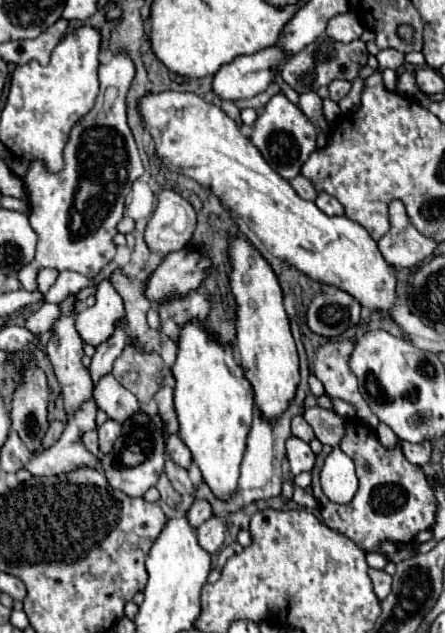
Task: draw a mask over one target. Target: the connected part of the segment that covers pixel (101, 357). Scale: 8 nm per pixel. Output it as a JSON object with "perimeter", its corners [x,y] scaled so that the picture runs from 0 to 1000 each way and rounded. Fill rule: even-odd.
{"perimeter":[[[276,509],[263,512],[258,518],[258,528],[231,540],[227,547],[218,547],[218,556],[213,562],[204,566],[204,578],[200,578],[200,591],[204,591],[204,600],[209,607],[218,607],[218,600],[227,594],[240,594],[249,588],[249,578],[258,572],[258,566],[276,556],[285,537],[281,537],[281,524],[276,524]]]}

